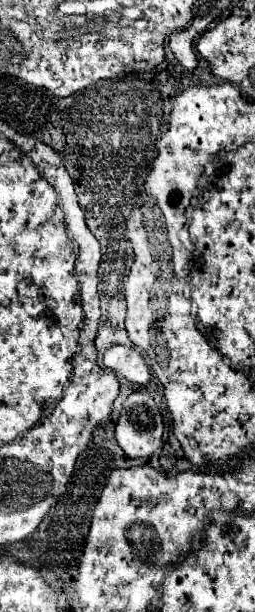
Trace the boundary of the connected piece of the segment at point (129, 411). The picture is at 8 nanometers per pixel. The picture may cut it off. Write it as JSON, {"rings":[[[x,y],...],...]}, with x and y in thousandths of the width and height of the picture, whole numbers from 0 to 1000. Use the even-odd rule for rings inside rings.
{"rings":[[[518,639],[455,688],[455,721],[510,750],[588,747],[635,724],[635,675],[573,639]]]}

